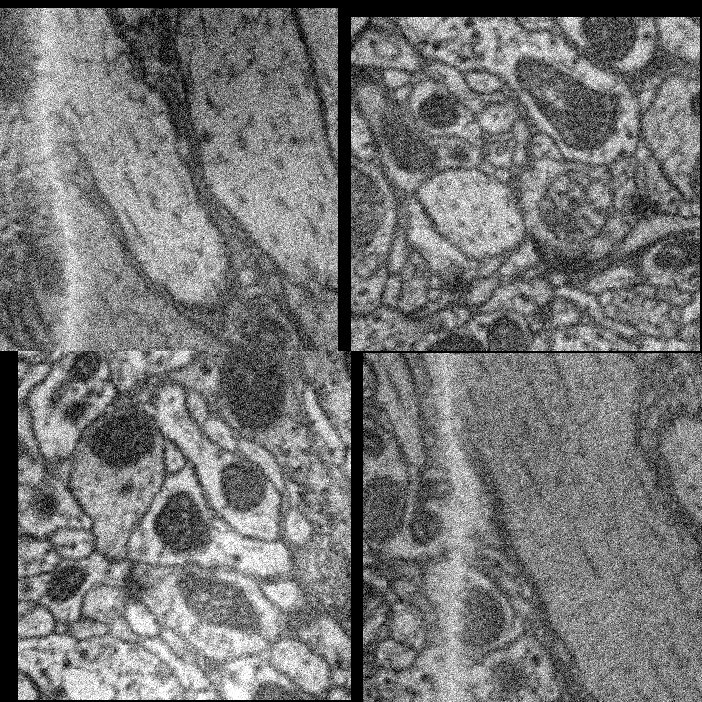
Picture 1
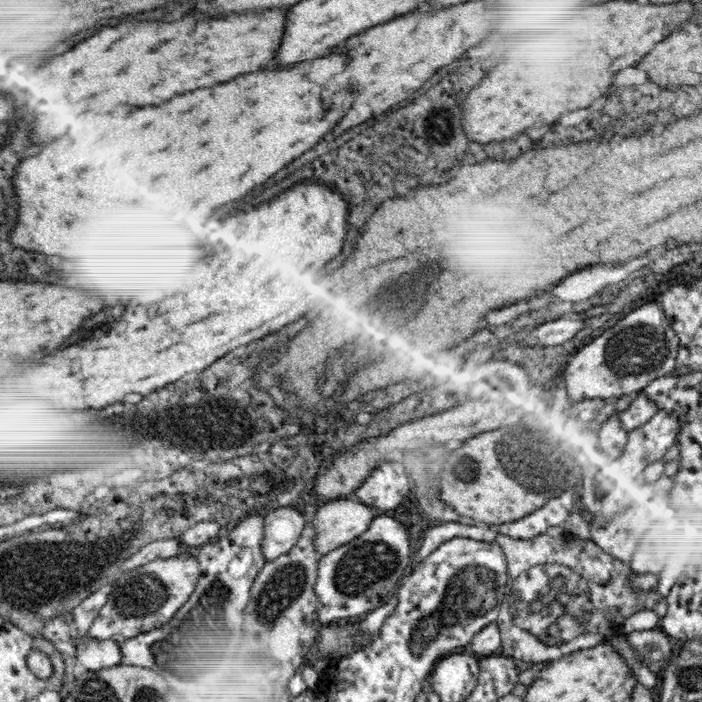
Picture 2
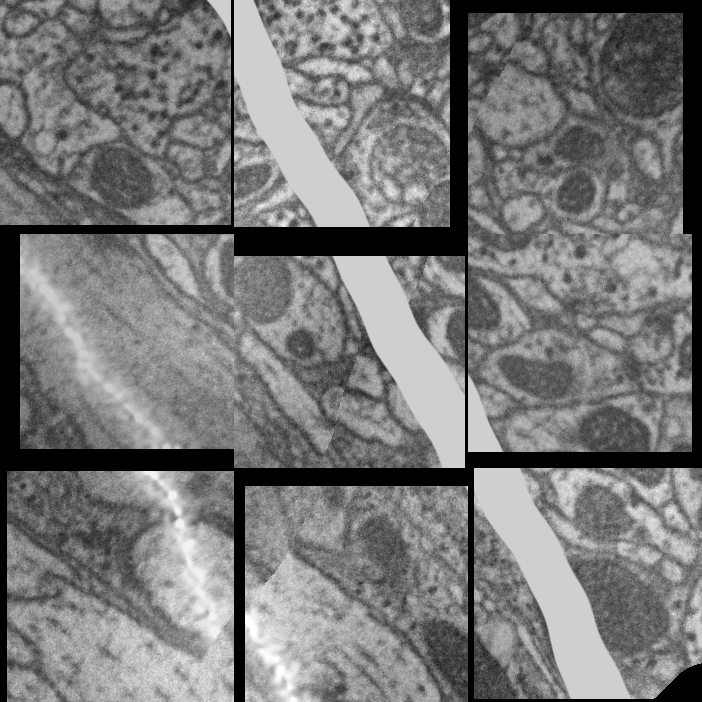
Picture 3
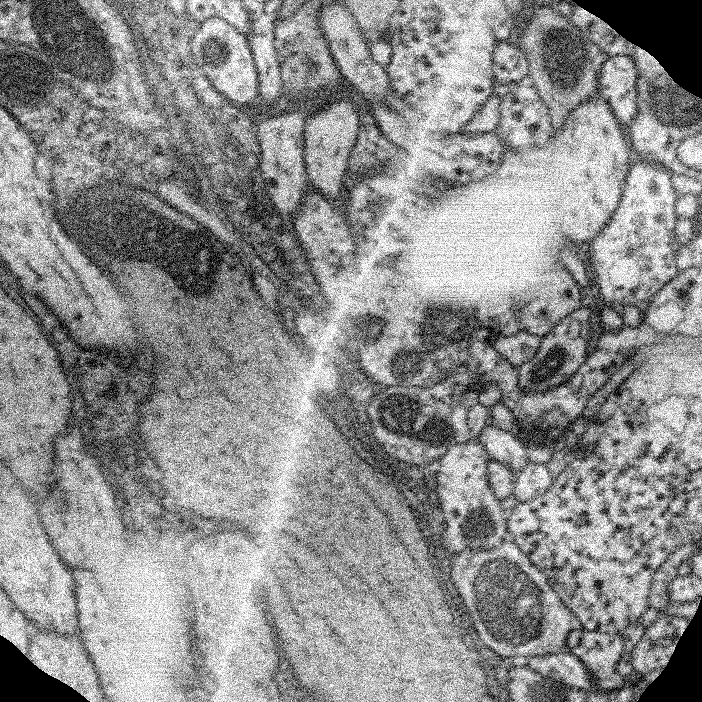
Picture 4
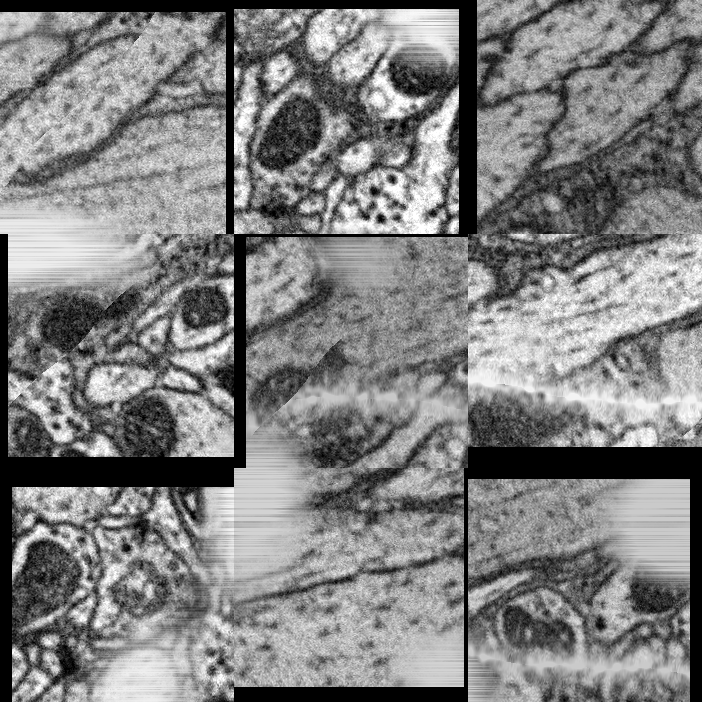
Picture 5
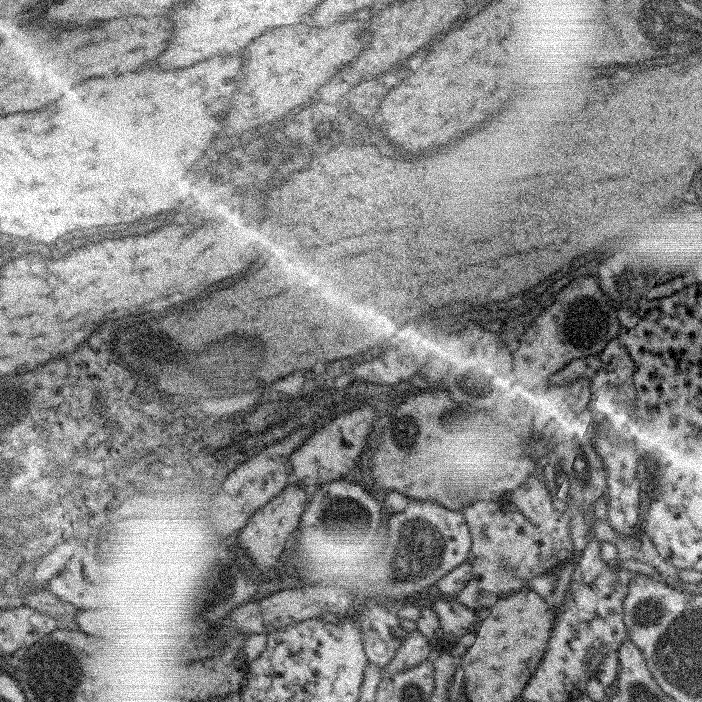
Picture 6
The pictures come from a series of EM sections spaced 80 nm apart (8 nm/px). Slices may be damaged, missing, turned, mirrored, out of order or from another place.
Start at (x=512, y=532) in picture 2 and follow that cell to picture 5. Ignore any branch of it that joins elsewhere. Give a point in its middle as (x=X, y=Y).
(x=133, y=501)

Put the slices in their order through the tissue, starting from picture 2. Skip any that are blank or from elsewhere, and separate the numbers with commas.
2, 3, 1, 5, 6, 4

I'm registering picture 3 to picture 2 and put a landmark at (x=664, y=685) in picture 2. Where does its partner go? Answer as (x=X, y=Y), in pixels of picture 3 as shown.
(x=441, y=30)

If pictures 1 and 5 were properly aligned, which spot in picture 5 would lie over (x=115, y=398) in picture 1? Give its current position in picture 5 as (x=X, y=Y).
(x=107, y=433)

